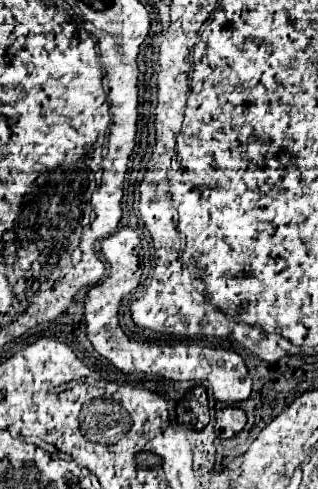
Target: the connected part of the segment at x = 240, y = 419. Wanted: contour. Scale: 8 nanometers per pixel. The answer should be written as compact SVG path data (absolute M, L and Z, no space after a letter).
M224 408L216 412L216 436L218 438L232 438L246 426L246 414L240 408Z

